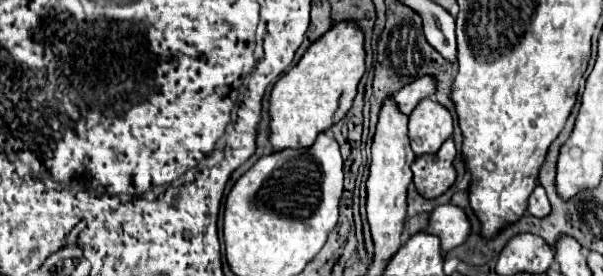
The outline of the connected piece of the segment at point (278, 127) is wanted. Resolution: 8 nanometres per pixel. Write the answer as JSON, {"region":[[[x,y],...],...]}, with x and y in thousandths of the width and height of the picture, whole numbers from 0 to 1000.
{"region":[[[556,87],[546,116],[539,116],[526,152],[512,167],[502,210],[469,268],[449,326],[446,348],[446,514],[453,551],[466,551],[473,536],[516,536],[526,486],[546,471],[556,442],[562,442],[582,391],[585,355],[592,341],[592,304],[605,268],[605,181],[602,181],[602,116],[592,87]]]}

